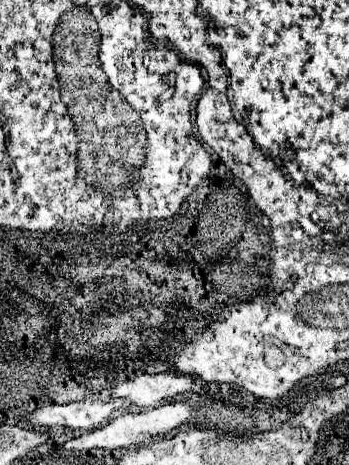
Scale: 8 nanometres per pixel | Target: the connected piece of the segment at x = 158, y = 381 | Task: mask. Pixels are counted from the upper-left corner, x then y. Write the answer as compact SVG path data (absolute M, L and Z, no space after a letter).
M177 373L139 375L131 381L113 385L111 399L125 399L129 405L137 407L155 407L161 403L161 399L171 399L177 393L191 391L193 383L193 377Z

